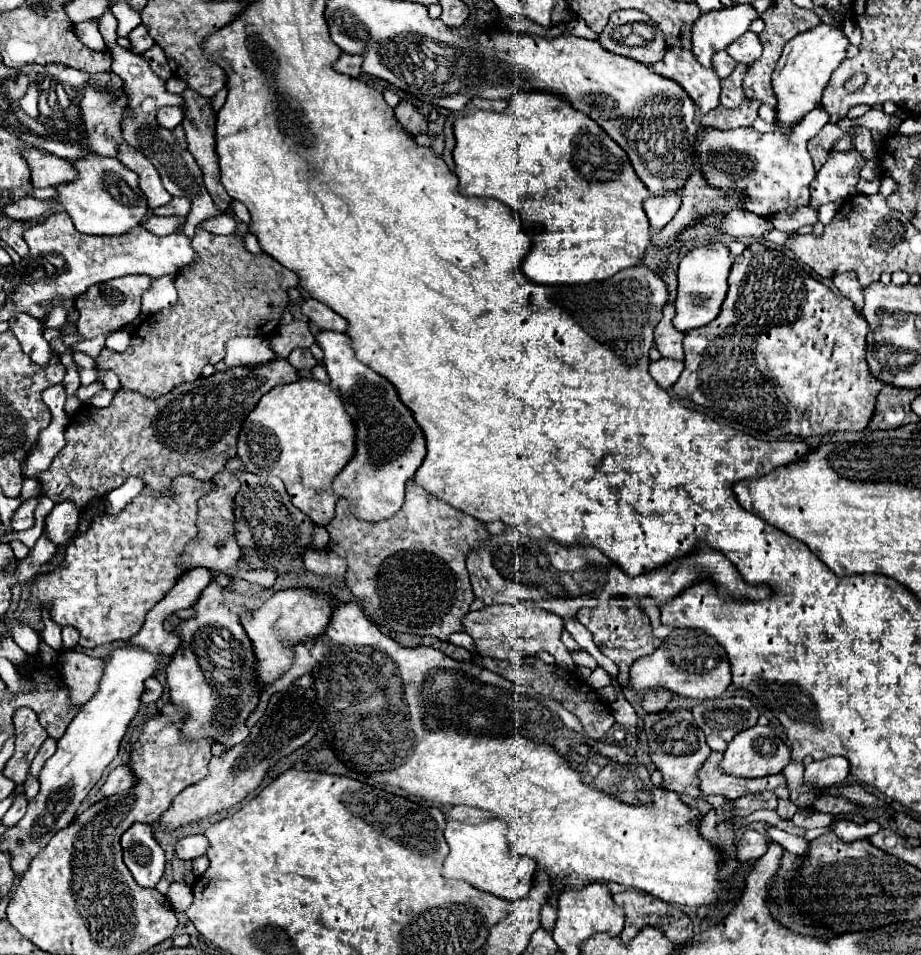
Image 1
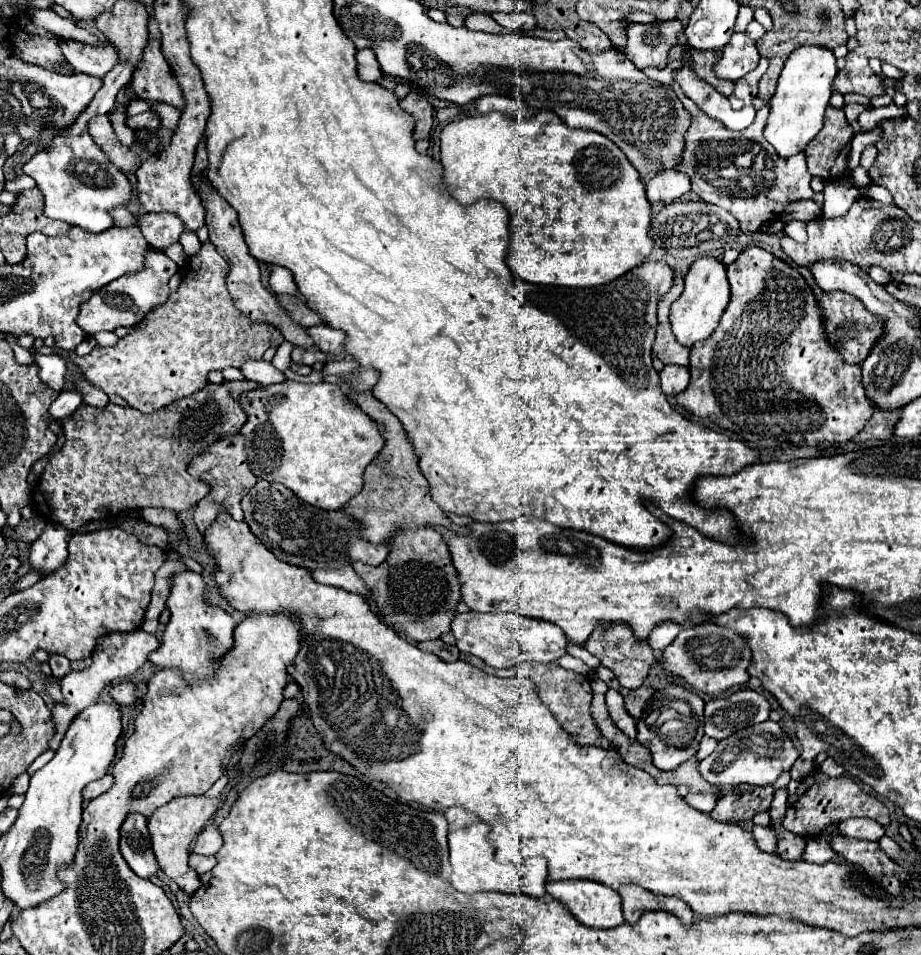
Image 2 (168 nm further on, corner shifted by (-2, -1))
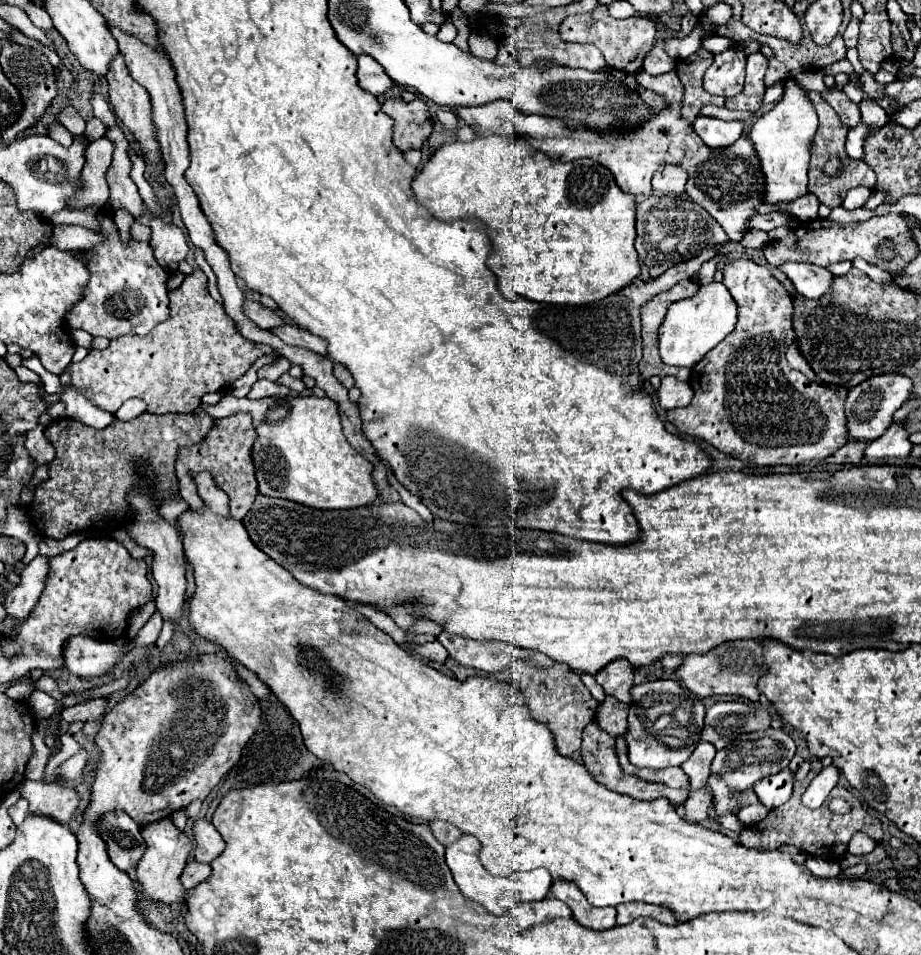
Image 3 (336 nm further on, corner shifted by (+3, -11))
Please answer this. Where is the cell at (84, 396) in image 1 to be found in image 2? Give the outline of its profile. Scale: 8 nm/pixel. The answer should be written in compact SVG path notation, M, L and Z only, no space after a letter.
M63 390L59 394L59 398L51 404L51 418L53 420L61 420L71 416L79 406L83 404L83 394L79 394L77 390Z

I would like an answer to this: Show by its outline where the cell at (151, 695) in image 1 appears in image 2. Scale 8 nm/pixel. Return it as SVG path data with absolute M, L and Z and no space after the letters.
M123 680L123 682L119 682L119 684L115 684L111 688L111 698L115 702L119 702L121 706L123 704L131 706L135 702L135 694L137 694L137 686L133 682L129 682L129 680Z

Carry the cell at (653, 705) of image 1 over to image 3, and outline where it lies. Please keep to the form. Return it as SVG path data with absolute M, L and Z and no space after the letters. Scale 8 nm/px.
M606 696L606 700L598 706L596 722L604 732L616 738L626 732L626 724L628 724L626 716L628 716L628 706L614 700L612 696Z

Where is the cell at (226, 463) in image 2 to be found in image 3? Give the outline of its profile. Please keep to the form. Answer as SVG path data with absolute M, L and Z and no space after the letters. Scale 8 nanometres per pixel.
M238 412L234 416L216 420L216 424L210 428L210 432L204 436L200 444L194 444L190 448L180 448L178 450L178 460L176 460L176 476L180 482L180 496L188 502L190 508L202 508L202 500L196 494L194 486L194 476L198 472L212 472L214 480L218 486L228 494L230 498L230 510L236 520L242 520L246 512L250 510L256 494L258 494L258 484L254 476L254 462L252 462L252 446L256 440L256 432L252 426L252 416L248 412Z

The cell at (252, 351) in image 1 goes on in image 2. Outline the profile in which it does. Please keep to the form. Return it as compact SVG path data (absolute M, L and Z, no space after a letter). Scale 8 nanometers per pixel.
M259 358L259 360L245 360L239 368L243 372L243 376L247 380L255 380L255 382L261 382L263 386L269 386L269 384L277 384L277 382L283 382L285 376L283 372L279 372L271 362Z

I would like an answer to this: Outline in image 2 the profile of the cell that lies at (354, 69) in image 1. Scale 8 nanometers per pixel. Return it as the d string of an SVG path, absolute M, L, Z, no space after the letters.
M371 50L357 52L357 74L367 82L375 82L381 76L379 64L375 62L375 54L371 54Z

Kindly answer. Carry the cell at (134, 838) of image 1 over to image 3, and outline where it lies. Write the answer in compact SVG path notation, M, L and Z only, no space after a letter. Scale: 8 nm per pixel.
M122 810L106 812L102 820L98 820L98 832L116 868L128 872L140 862L146 850L146 842L140 834L140 826L126 812Z

